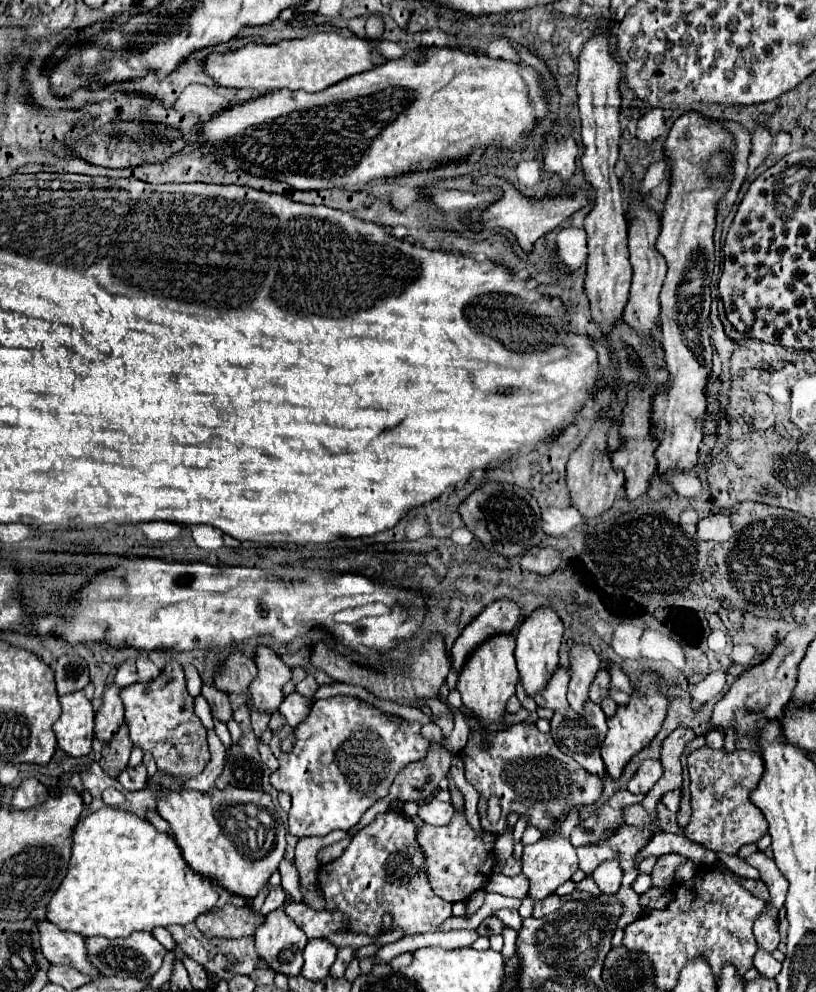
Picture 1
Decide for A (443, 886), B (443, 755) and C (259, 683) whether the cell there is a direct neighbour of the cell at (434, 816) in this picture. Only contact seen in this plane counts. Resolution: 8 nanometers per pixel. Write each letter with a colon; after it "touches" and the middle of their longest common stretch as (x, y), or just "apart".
A: touches (441, 825)
B: touches (426, 800)
C: apart

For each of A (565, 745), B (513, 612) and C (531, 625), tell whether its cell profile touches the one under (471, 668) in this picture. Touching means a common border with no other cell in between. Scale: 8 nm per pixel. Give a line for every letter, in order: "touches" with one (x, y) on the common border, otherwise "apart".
A: apart
B: touches (480, 644)
C: touches (514, 657)

